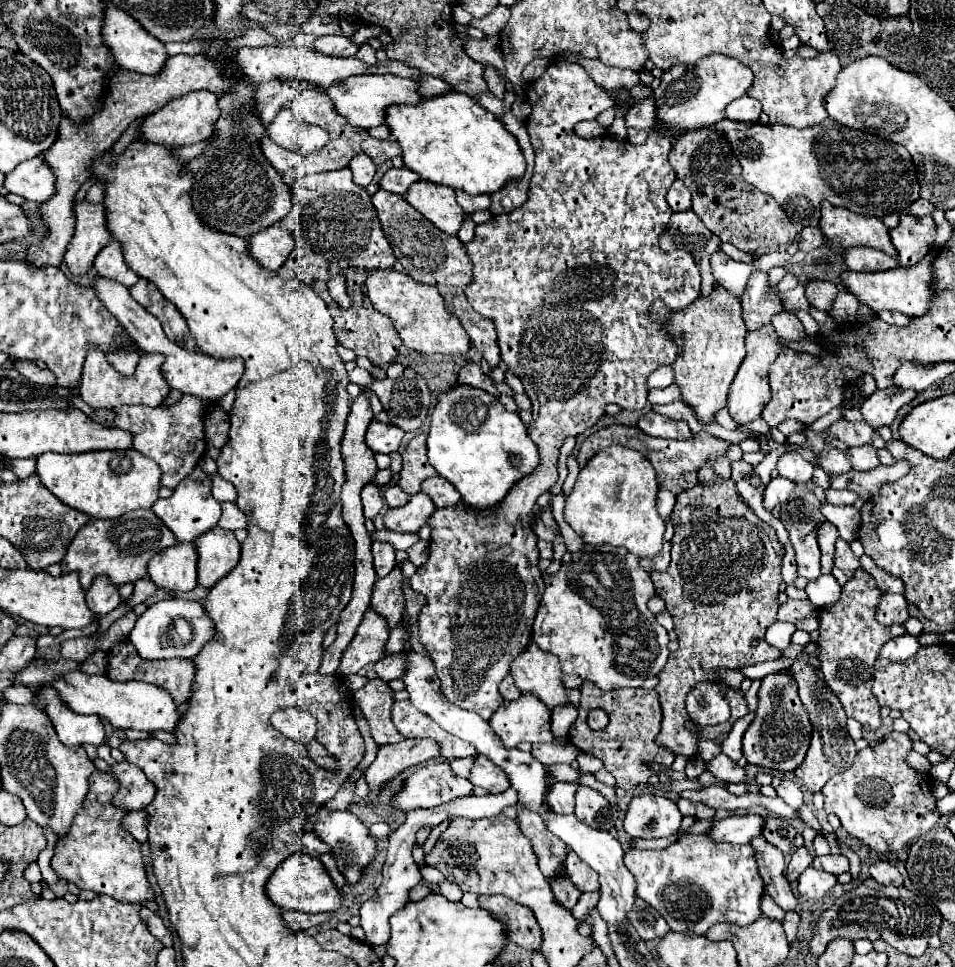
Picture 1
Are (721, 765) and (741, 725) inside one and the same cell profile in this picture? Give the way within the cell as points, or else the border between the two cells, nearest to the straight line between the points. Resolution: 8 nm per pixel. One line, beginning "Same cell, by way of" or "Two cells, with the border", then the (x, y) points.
Two cells, with the border (722, 752), (726, 753), (729, 757), (732, 757), (733, 761), (737, 763), (739, 767), (745, 767)

